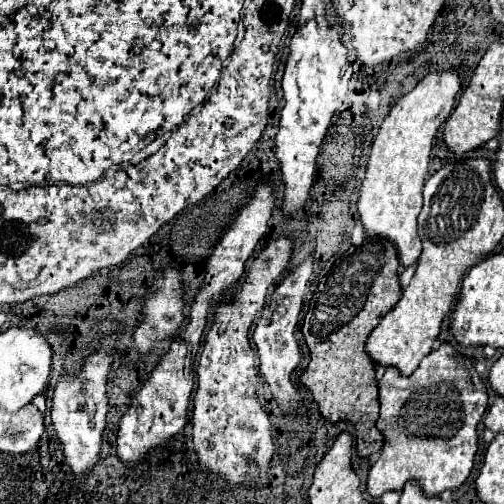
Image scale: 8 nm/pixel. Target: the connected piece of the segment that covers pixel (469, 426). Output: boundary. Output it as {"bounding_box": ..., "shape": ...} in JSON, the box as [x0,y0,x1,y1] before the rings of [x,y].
{"bounding_box":[367,344,487,498],"shape":[[[441,344],[435,352],[425,356],[425,360],[409,378],[401,376],[393,368],[387,368],[379,380],[381,410],[377,418],[377,428],[385,440],[379,460],[369,470],[367,494],[379,498],[389,490],[403,490],[405,482],[409,480],[415,480],[427,496],[439,496],[445,490],[459,488],[473,468],[477,452],[477,424],[487,410],[487,398],[487,386],[475,372],[473,360],[459,356],[451,344]]]}

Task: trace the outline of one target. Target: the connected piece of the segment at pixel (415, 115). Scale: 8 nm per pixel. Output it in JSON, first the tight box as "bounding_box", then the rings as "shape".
{"bounding_box":[359,72,461,268],"shape":[[[433,72],[425,76],[409,94],[401,96],[379,128],[371,144],[367,174],[359,190],[359,220],[367,236],[389,240],[397,248],[399,264],[409,268],[417,264],[421,242],[417,234],[417,216],[423,206],[423,184],[429,168],[429,152],[433,148],[439,126],[447,120],[461,90],[457,72]]]}

